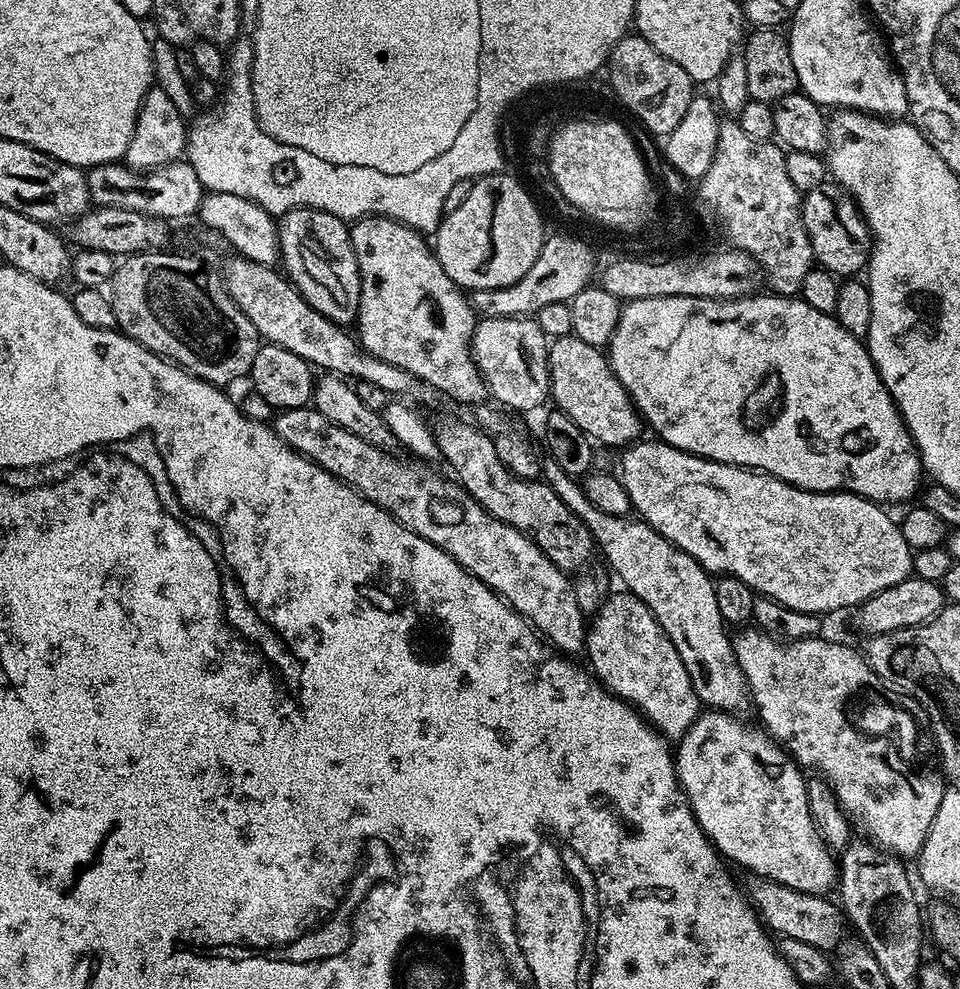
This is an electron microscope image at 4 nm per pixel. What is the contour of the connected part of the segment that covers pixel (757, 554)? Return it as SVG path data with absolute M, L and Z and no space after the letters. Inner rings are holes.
M641 438L627 445L619 453L621 456L618 475L622 486L630 498L635 515L654 530L658 530L658 534L662 534L662 538L666 538L674 546L678 546L683 552L690 554L690 558L697 560L705 572L738 578L746 587L751 588L753 593L768 596L774 602L795 612L809 614L840 612L843 608L855 609L874 594L909 579L913 575L913 549L908 547L906 538L901 532L901 525L896 520L892 521L880 509L883 507L877 501L868 500L865 496L856 496L853 492L811 492L805 488L788 484L785 480L779 480L777 476L772 476L768 472L761 472L754 468L739 468L736 464L723 464L717 460L707 460L704 456L695 456L678 450L674 446L665 444L659 438L651 439Z

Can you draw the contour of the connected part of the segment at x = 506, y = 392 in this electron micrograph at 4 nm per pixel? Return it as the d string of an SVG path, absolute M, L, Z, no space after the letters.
M486 316L472 335L472 361L480 371L489 397L516 412L532 412L550 396L548 345L542 326L532 316Z

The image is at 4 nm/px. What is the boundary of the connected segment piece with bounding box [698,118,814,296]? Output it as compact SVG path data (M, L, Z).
M728 118L720 125L718 142L714 160L710 162L710 170L698 181L700 200L716 215L722 231L728 235L727 243L750 254L760 265L766 284L778 296L796 296L802 286L802 278L814 266L814 257L810 238L806 234L806 226L802 222L800 205L802 193L790 182L790 174L786 174L785 149L772 140L750 138L746 130L735 119Z

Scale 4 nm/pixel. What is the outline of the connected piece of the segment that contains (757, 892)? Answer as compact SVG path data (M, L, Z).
M749 875L747 879L744 890L749 903L756 909L757 915L769 931L780 936L797 938L800 942L827 952L833 951L845 939L846 917L835 901L832 903L827 897L793 890L762 876Z

